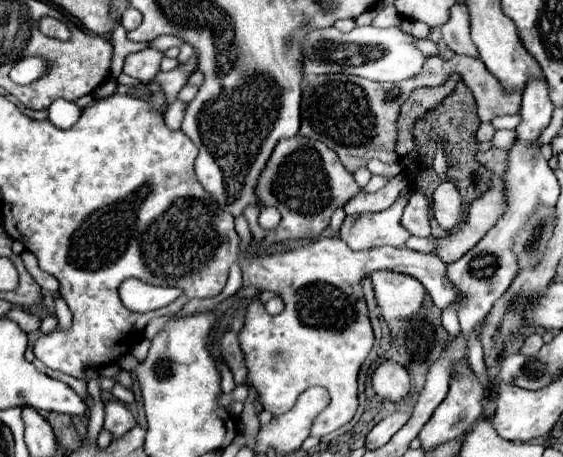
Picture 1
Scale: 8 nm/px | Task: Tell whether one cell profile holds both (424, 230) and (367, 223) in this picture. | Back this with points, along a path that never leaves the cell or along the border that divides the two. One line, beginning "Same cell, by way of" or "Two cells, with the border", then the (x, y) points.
Two cells, with the border (411, 235), (411, 232), (404, 228), (401, 219), (405, 207), (407, 206), (409, 197), (411, 196), (412, 190)

